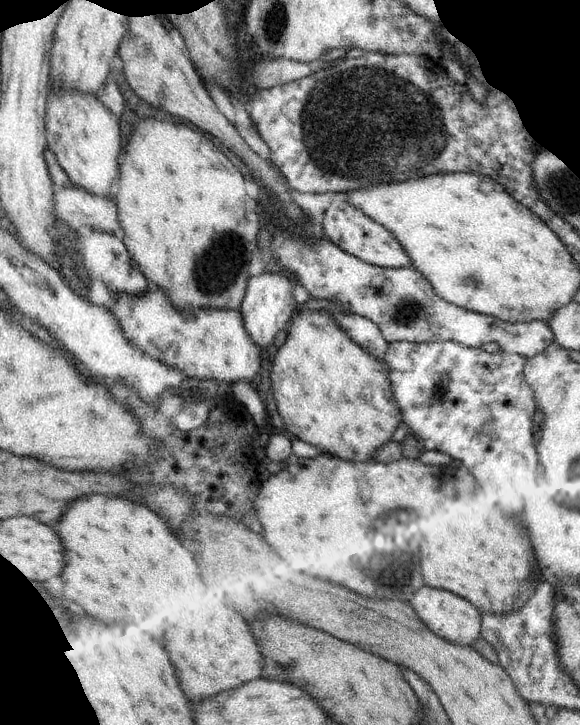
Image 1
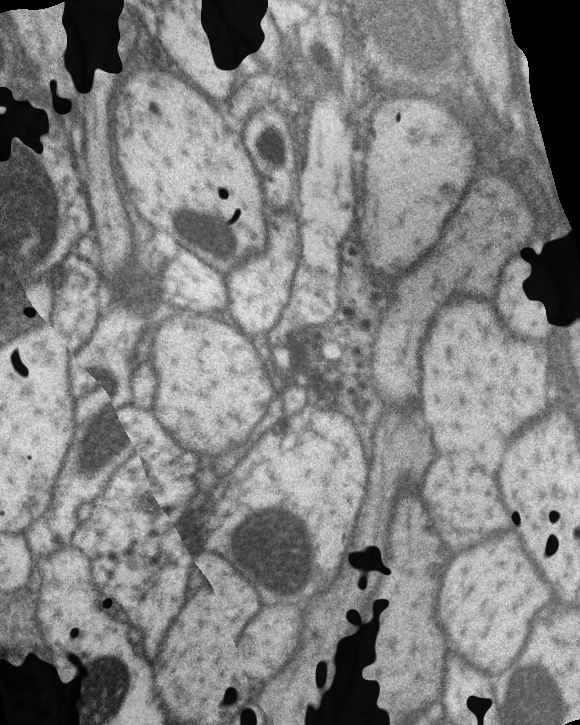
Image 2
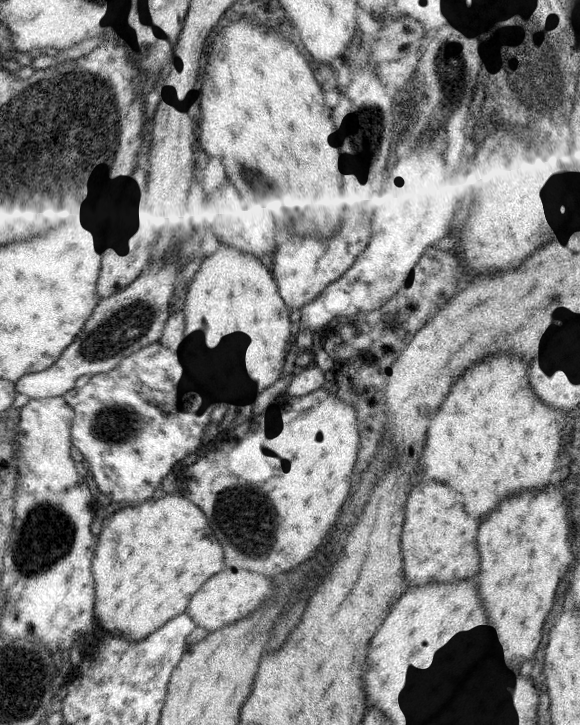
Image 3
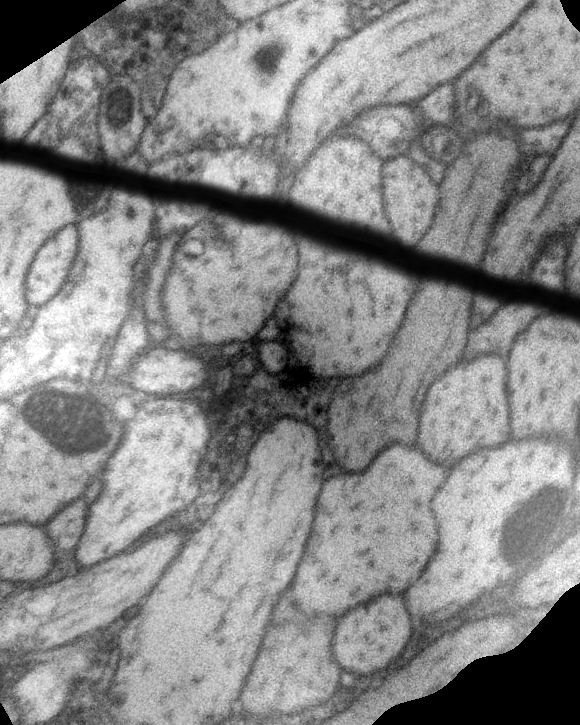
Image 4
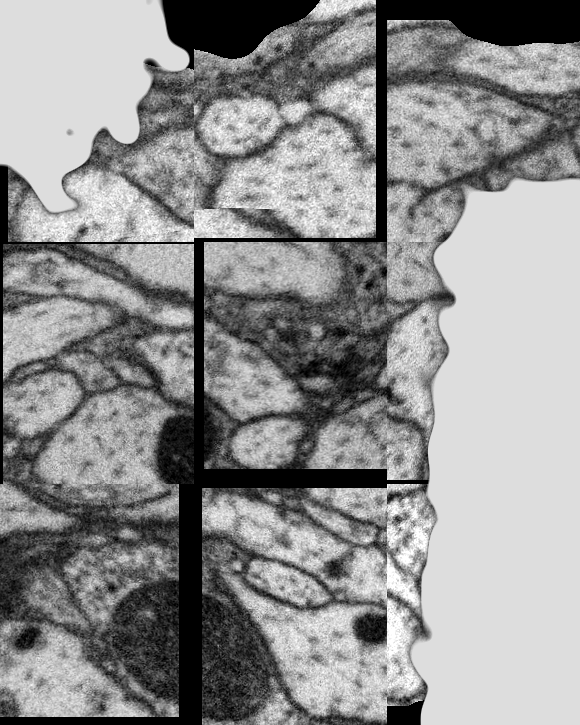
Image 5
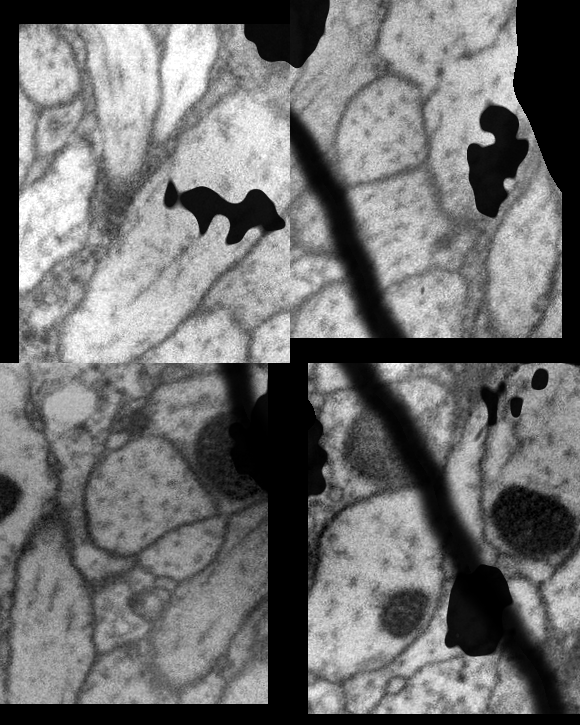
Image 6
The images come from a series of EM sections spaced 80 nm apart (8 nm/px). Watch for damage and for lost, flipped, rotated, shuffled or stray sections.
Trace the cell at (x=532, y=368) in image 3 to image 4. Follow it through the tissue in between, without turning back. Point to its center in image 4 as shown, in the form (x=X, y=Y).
(x=369, y=637)

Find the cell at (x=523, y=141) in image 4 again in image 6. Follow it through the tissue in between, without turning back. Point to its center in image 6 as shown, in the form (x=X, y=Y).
(x=198, y=699)

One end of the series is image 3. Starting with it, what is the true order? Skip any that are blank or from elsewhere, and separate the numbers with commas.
3, 2, 1, 5, 6, 4

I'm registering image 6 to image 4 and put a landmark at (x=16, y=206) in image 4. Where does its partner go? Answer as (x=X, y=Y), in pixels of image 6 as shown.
(x=398, y=533)

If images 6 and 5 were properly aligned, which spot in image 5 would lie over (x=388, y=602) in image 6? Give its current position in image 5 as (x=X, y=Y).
(x=361, y=643)

